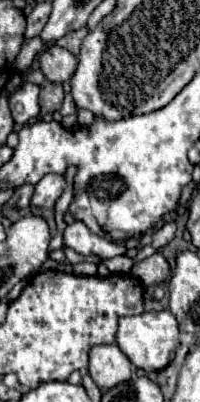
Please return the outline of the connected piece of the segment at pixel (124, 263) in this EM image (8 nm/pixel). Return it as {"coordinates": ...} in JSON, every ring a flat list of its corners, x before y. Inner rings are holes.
{"coordinates":[[120,255,116,259,108,259,106,261,106,269,110,273,128,273,134,265,136,265,136,261,130,259,130,257,126,257,126,255]]}

